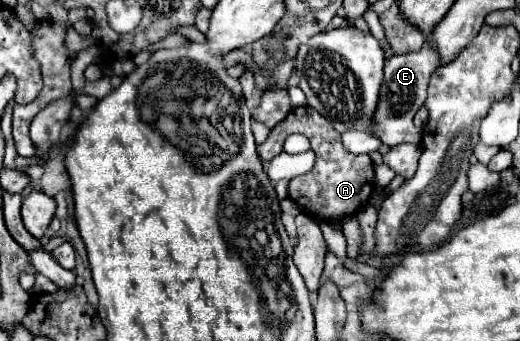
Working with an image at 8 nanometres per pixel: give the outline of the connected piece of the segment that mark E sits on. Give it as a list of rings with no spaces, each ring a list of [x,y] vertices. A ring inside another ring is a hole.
[[[431,35],[425,39],[425,45],[417,53],[407,55],[393,55],[385,61],[385,81],[383,81],[383,97],[379,97],[379,127],[383,127],[383,135],[379,139],[389,147],[399,143],[421,143],[421,131],[413,125],[413,115],[425,103],[427,97],[427,83],[431,73],[439,67],[441,57],[439,51],[431,45]]]

